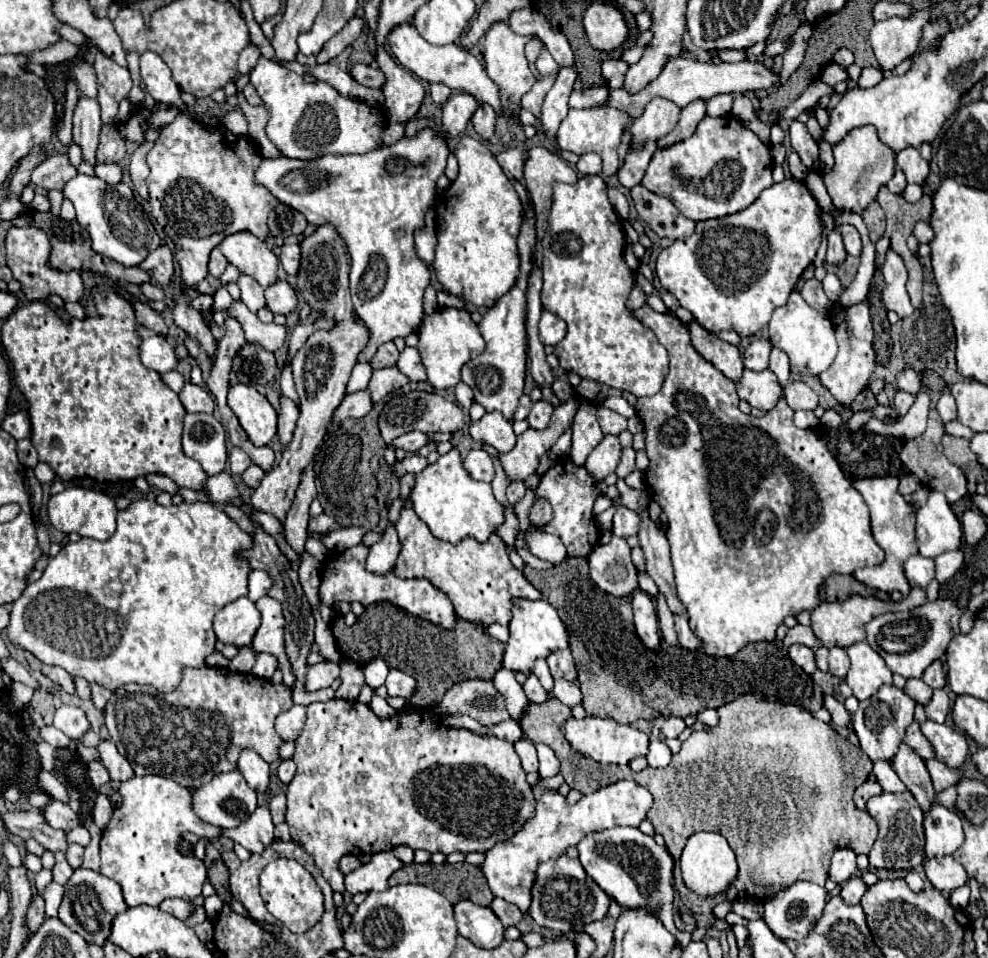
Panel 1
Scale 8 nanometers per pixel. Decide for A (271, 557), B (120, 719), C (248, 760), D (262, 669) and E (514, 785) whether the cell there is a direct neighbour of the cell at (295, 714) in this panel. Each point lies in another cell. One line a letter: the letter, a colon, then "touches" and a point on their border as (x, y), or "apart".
A: touches (300, 704)
B: touches (276, 718)
C: apart
D: apart
E: touches (303, 725)

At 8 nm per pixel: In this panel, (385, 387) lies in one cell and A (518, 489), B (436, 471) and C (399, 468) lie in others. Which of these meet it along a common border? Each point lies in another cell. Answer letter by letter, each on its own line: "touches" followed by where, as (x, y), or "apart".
A: apart
B: apart
C: apart

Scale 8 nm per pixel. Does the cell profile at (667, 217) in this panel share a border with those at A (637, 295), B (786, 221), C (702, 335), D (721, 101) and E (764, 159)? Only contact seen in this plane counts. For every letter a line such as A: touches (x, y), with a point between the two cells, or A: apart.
A: apart
B: touches (688, 236)
C: apart
D: apart
E: touches (670, 201)

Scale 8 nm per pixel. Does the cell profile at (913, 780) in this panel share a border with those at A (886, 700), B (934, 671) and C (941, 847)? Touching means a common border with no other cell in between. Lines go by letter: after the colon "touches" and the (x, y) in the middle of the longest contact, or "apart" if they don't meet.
A: touches (896, 752)
B: apart
C: touches (930, 810)

